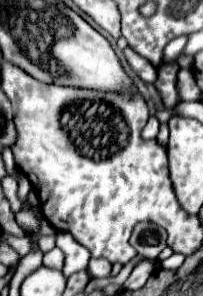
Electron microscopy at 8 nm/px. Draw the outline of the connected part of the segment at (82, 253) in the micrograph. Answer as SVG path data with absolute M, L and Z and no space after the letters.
M56 232L56 246L60 246L64 256L66 256L66 262L62 268L62 272L66 276L88 268L90 252L82 244L78 244L70 232Z

